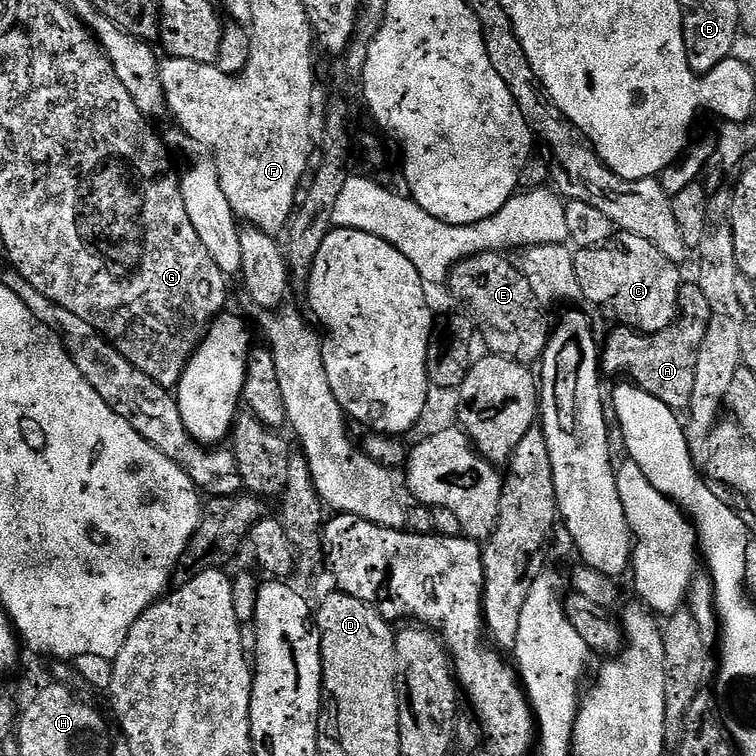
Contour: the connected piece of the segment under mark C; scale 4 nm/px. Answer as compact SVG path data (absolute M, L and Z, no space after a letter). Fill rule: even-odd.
M623 233L611 244L606 244L591 252L575 257L577 291L592 306L612 308L618 322L632 328L641 328L646 332L662 332L677 319L678 298L680 296L681 267L666 258L652 243L637 235Z

